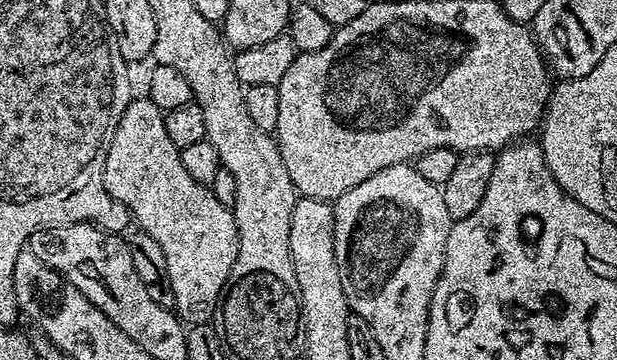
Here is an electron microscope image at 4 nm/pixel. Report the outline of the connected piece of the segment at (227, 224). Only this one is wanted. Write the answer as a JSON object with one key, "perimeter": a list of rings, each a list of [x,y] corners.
{"perimeter":[[[133,99],[123,111],[107,151],[105,186],[114,199],[129,208],[132,220],[141,224],[138,225],[140,232],[151,235],[151,239],[163,247],[163,259],[167,259],[167,275],[175,295],[177,316],[185,323],[212,322],[237,258],[237,224],[232,208],[219,203],[212,188],[195,183],[195,179],[187,175],[181,162],[181,150],[171,143],[171,139],[167,139],[164,112],[155,107],[153,101]]]}

